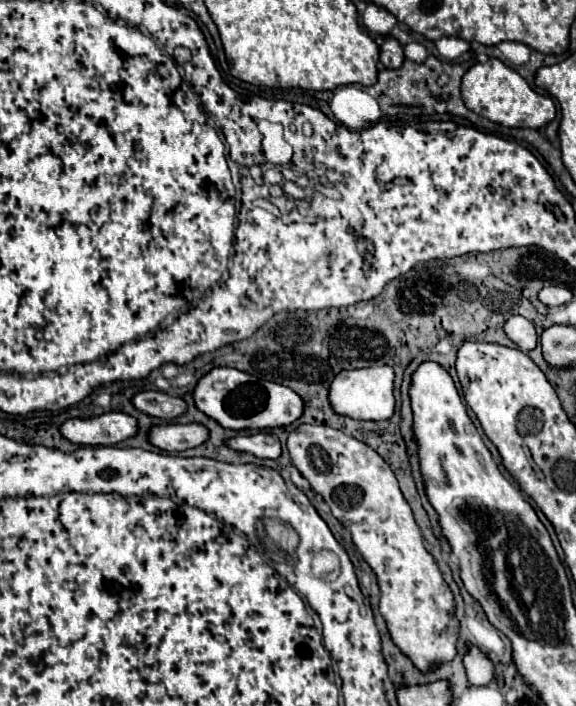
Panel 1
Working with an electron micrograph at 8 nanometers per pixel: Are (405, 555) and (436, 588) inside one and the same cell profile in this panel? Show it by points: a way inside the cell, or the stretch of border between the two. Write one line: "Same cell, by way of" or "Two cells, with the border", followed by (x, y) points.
Same cell, by way of (419, 574)

